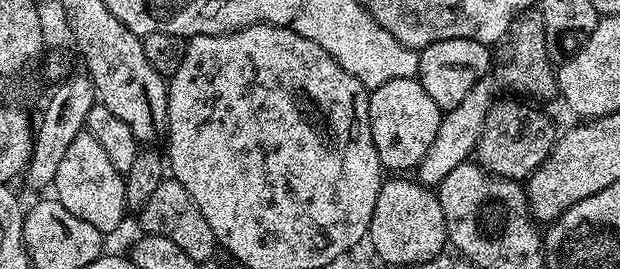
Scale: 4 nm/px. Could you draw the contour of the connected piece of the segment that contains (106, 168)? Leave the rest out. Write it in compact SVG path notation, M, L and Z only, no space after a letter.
M81 132L71 141L66 154L58 166L56 181L53 186L55 197L69 213L80 220L93 224L102 235L109 235L121 223L123 213L126 214L125 181L122 172L117 171L103 145L91 137L89 132Z

